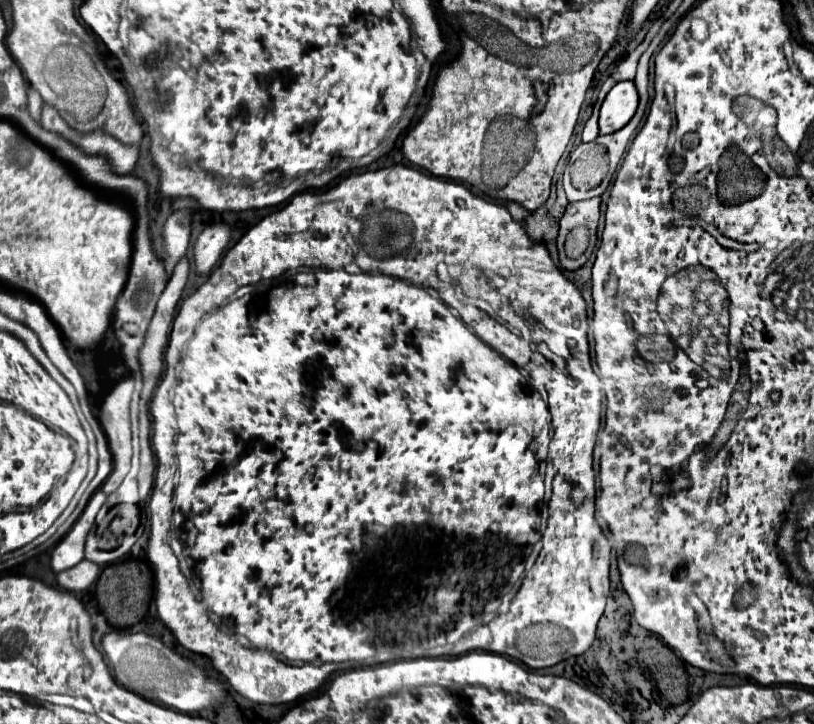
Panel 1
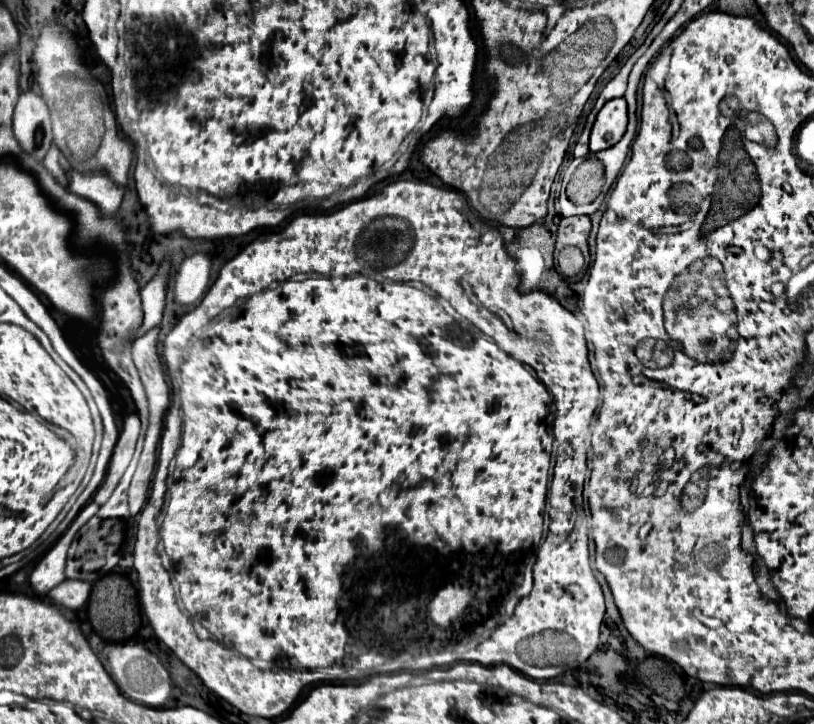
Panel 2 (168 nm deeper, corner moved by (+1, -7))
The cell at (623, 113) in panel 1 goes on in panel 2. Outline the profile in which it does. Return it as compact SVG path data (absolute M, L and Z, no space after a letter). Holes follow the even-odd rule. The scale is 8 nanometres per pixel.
M624 98L608 100L596 116L592 134L590 134L590 152L600 152L614 146L626 130L628 110Z

